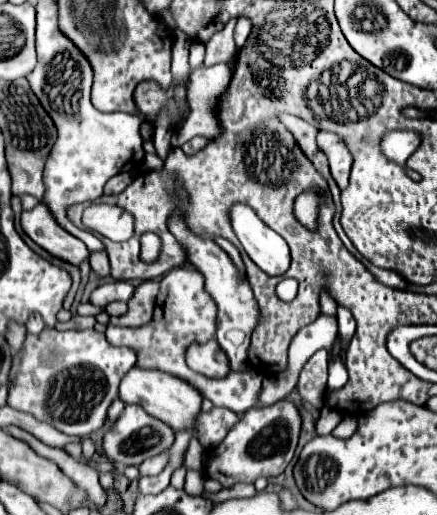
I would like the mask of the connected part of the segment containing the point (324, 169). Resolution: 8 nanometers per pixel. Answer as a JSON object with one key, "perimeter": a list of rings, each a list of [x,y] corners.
{"perimeter":[[[281,115],[281,123],[295,135],[295,141],[301,145],[305,155],[309,155],[309,159],[315,163],[317,171],[321,171],[325,175],[331,195],[337,195],[339,189],[337,189],[337,183],[331,177],[327,157],[323,155],[323,151],[319,151],[319,145],[315,143],[315,137],[317,137],[319,129],[315,125],[311,125],[311,123],[307,123],[307,121],[299,119],[299,117],[293,117],[293,115]]]}

